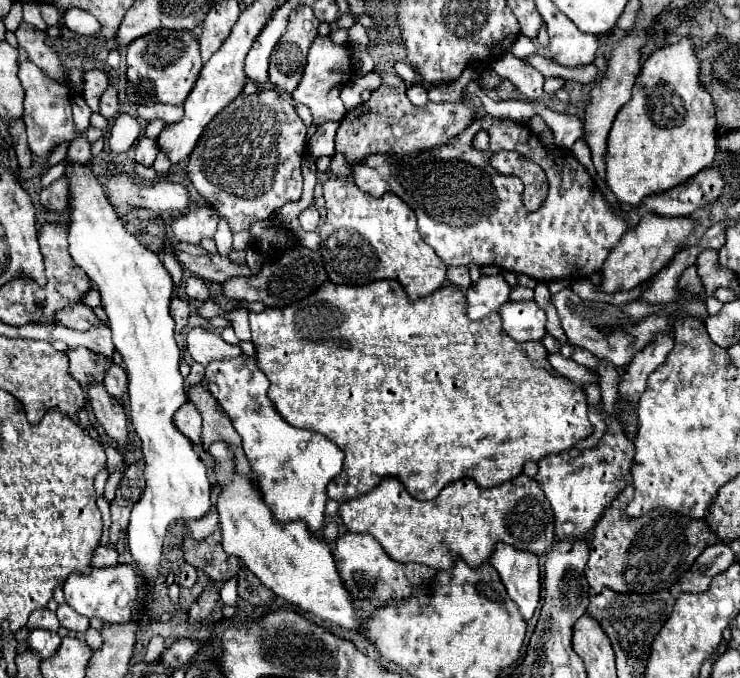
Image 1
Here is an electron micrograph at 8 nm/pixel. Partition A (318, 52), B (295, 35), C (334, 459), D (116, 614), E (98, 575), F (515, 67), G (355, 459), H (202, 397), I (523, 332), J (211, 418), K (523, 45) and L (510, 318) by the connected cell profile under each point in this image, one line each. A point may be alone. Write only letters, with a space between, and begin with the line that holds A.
A
B
C
D E
F
G
H J
I L
K

